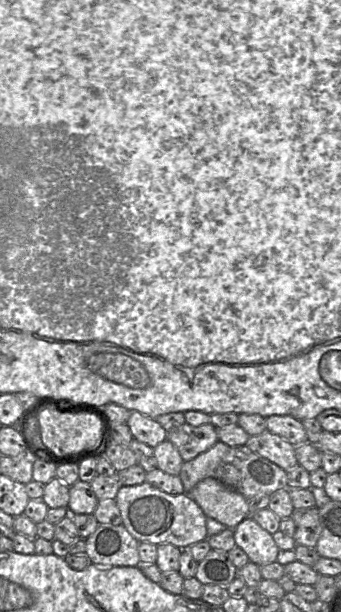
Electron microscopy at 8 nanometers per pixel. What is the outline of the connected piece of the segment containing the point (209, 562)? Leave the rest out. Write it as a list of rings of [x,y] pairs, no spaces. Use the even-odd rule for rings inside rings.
[[[210,550],[198,563],[195,578],[203,585],[228,585],[238,576],[238,569],[229,557],[229,551]]]

